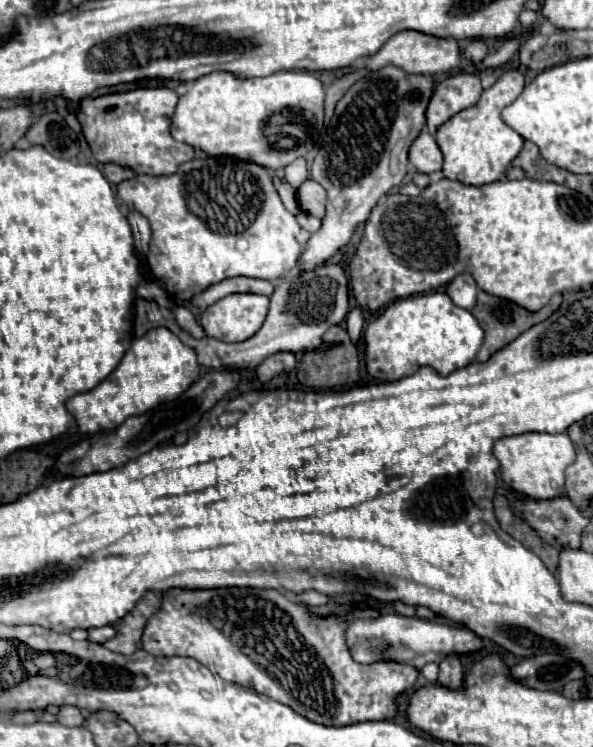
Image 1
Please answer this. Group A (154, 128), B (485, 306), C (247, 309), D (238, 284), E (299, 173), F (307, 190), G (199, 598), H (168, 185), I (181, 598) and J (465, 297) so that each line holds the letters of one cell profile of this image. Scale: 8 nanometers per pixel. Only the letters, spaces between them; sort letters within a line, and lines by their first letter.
A
B
C
D
E
F
G I
H
J

